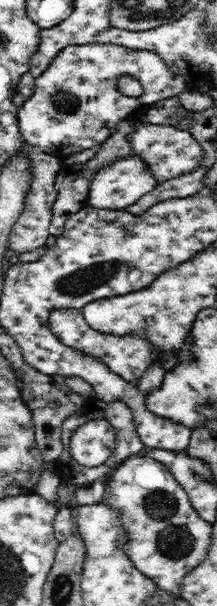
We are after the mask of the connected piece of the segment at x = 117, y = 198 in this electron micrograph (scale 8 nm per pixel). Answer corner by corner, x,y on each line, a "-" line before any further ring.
130,153
128,157
120,157
106,167
100,167
90,179
90,189
88,189
88,203
94,208
104,208
108,210
124,210
126,207
136,203
145,193
152,191
159,183
152,175
152,171
146,163
135,154

